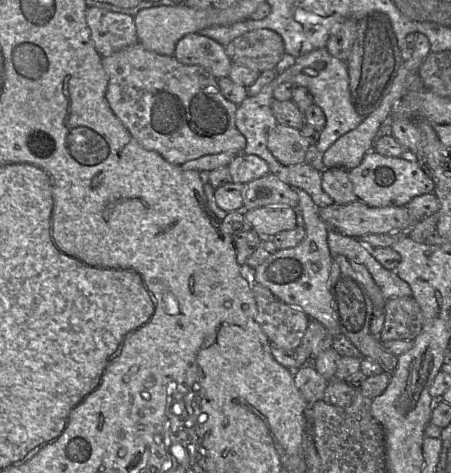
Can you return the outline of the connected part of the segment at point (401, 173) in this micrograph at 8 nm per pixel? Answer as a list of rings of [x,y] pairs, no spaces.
[[[370,151],[359,165],[349,169],[348,173],[358,201],[371,207],[405,206],[413,198],[434,193],[435,189],[432,178],[412,157],[385,156]]]

